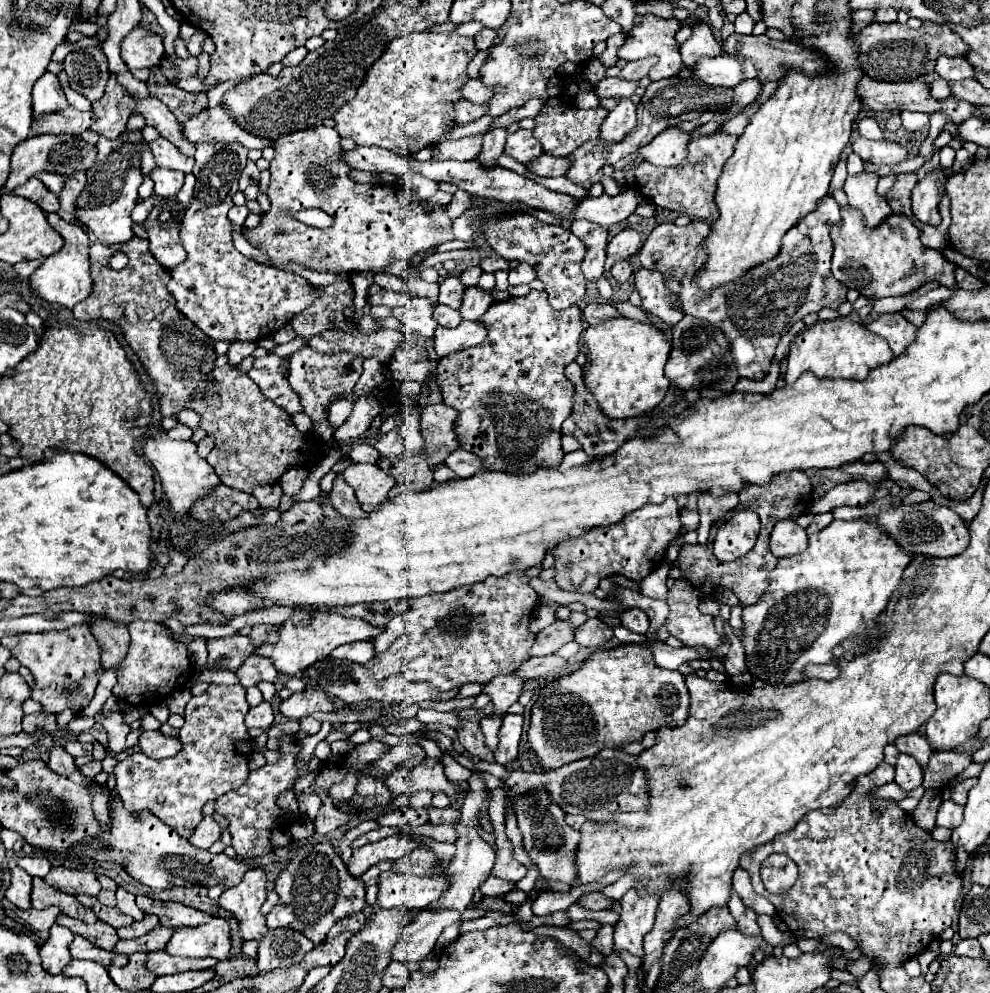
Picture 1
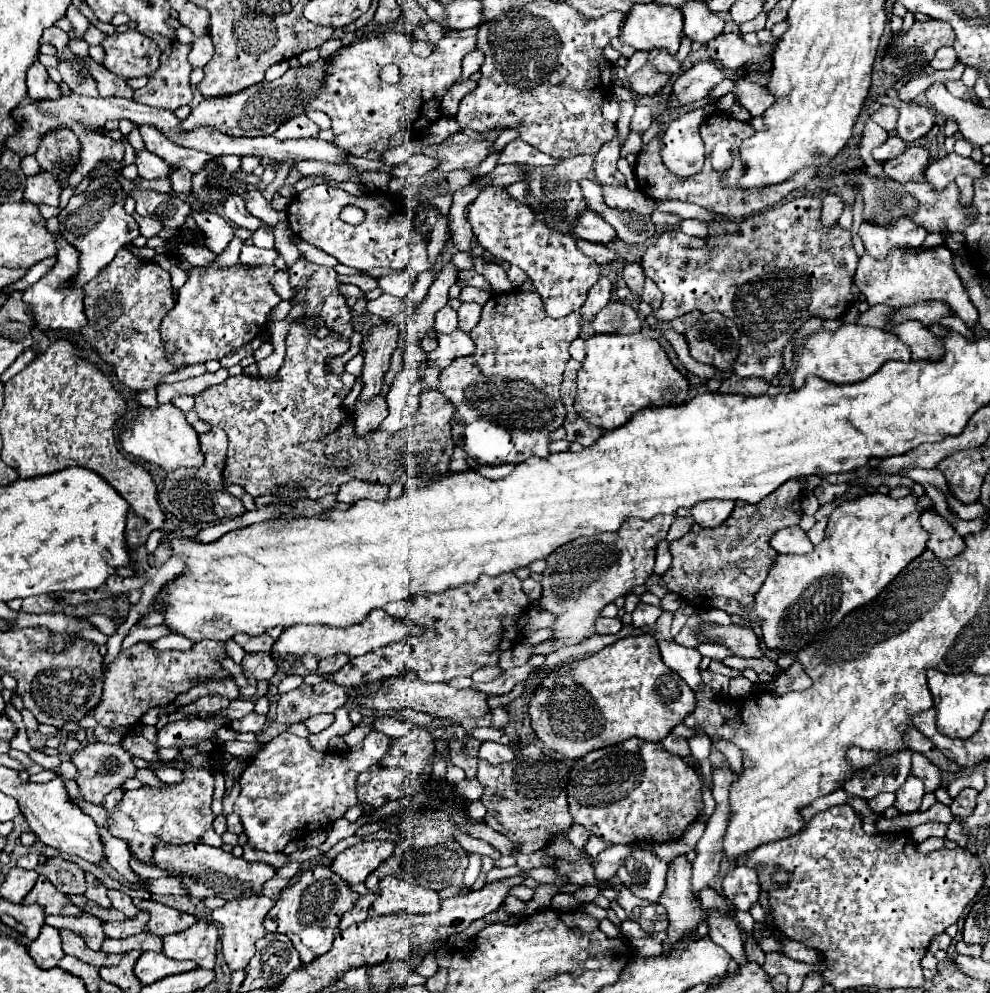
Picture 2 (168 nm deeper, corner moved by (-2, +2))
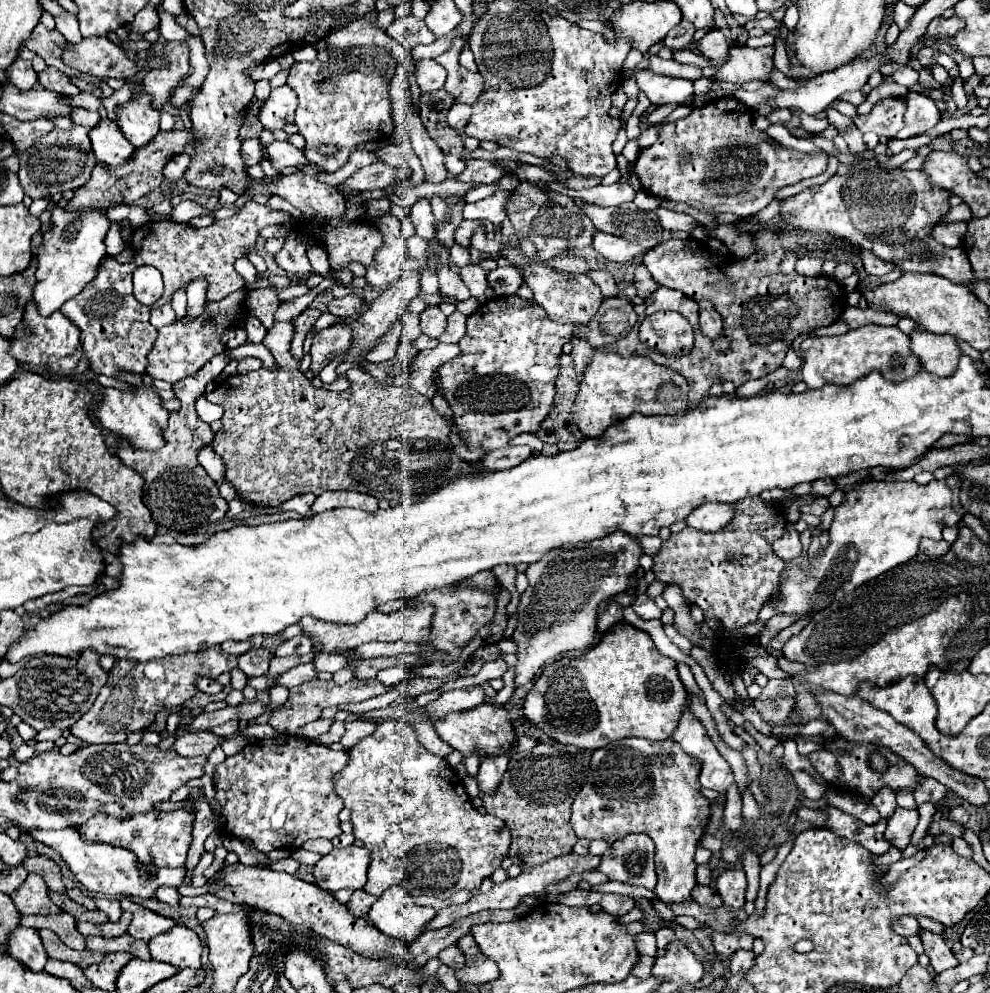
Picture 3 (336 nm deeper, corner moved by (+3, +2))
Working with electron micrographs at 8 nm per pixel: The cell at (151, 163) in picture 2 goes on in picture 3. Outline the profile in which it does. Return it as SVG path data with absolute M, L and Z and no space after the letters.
M101 120L99 126L89 132L89 138L97 160L105 164L127 164L137 152L137 146L133 146L111 120Z

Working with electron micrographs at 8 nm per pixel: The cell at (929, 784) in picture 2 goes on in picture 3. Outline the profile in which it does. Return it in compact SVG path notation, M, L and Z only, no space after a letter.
M921 776L919 778L919 784L913 788L913 796L917 800L917 804L923 804L923 802L941 802L947 794L947 788L943 784L939 784L937 780L933 778L927 778L927 776Z

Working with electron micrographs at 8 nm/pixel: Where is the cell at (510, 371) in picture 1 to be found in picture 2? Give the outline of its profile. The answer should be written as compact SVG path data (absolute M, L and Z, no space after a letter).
M512 290L512 292L506 292L506 294L494 294L484 306L482 306L482 316L480 316L480 322L476 324L476 328L470 332L470 338L474 340L476 344L476 350L474 354L470 356L464 356L464 358L456 358L446 370L440 372L440 392L454 404L456 412L452 416L452 438L456 442L456 446L460 446L472 460L480 462L480 464L520 464L524 460L528 460L532 454L534 456L540 456L540 458L546 458L550 454L548 450L548 436L552 430L560 428L562 422L564 422L564 416L566 416L566 410L562 406L562 400L560 400L560 384L562 384L562 374L564 374L564 366L566 362L570 360L570 354L568 354L568 346L580 336L580 316L578 312L574 314L568 314L560 320L554 320L550 318L546 312L544 312L544 304L542 304L542 298L538 292L520 292L520 290Z

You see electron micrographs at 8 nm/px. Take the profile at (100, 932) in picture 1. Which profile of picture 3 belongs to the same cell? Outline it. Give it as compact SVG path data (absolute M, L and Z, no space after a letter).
M67 912L53 914L53 916L23 916L21 924L29 926L29 928L35 928L35 930L41 930L41 928L55 930L59 934L59 938L69 948L85 950L85 936L81 936L77 932L77 920Z

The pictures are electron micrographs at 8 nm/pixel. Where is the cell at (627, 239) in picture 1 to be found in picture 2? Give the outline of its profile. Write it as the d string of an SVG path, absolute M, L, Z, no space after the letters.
M578 238L578 250L582 250L586 256L590 256L592 262L596 262L596 264L608 264L616 258L614 250L606 250L606 246L602 246L602 244L590 244L580 238Z

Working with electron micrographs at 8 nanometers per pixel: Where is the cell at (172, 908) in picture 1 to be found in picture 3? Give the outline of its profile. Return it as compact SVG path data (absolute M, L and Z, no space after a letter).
M127 898L121 900L121 908L123 908L123 910L129 910L129 912L133 914L133 920L131 920L131 926L129 926L127 932L129 932L133 938L141 938L141 940L145 940L145 942L147 942L149 938L153 938L153 936L157 936L157 934L163 934L163 932L171 930L173 926L177 926L175 920L165 918L165 916L153 912L153 910L147 910L145 906L135 904L135 902L127 900Z

